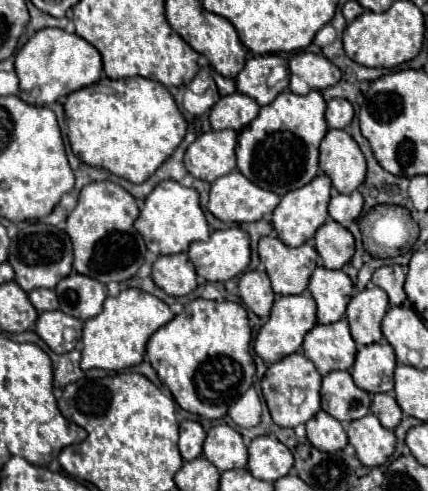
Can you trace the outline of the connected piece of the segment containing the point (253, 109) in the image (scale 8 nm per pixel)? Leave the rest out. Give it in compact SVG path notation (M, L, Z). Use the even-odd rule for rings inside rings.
M240 92L228 94L228 96L220 98L210 110L212 130L232 128L238 132L238 130L246 128L258 116L258 110L260 110L260 106L250 96L244 96Z

